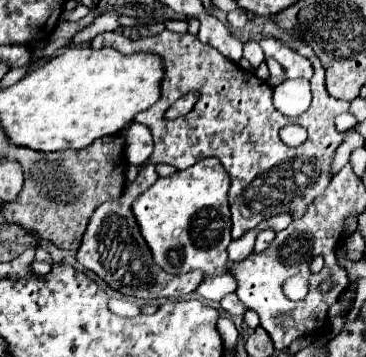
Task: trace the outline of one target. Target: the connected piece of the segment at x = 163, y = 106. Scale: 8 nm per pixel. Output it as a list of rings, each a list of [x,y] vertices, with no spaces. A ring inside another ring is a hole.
[[[165,29],[161,35],[131,41],[121,33],[111,31],[101,33],[91,41],[91,49],[101,47],[113,47],[123,55],[145,51],[161,57],[165,69],[161,97],[155,107],[137,113],[133,121],[147,125],[155,139],[155,151],[149,157],[151,163],[165,163],[173,165],[175,169],[187,169],[203,157],[217,157],[223,163],[231,179],[229,207],[233,239],[243,237],[261,221],[277,213],[291,211],[293,219],[297,219],[303,215],[305,207],[327,189],[331,181],[331,159],[343,141],[343,135],[337,133],[333,119],[335,115],[347,111],[349,103],[327,95],[323,87],[323,67],[317,57],[309,57],[313,65],[313,77],[309,79],[313,93],[311,107],[303,115],[289,119],[274,108],[272,87],[251,73],[243,73],[235,63],[231,63],[211,45],[203,45],[195,35]],[[189,89],[197,89],[201,99],[187,115],[177,117],[175,121],[165,121],[163,113],[167,111],[167,105],[175,103]],[[287,123],[299,123],[309,131],[309,137],[303,145],[287,147],[279,139],[279,129]]]

